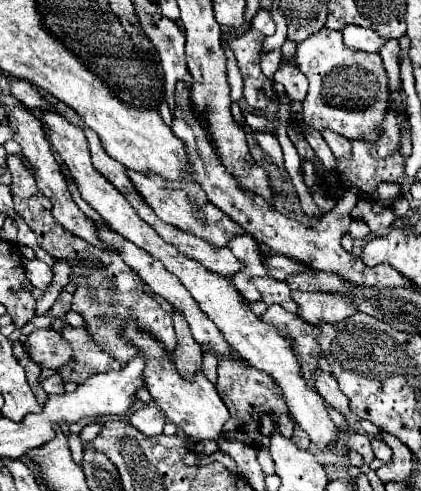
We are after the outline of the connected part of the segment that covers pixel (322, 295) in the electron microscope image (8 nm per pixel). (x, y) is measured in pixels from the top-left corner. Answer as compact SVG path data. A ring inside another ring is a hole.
M291 292L291 298L297 302L297 316L307 324L337 324L347 316L357 314L357 308L349 304L343 296L333 296L327 292Z

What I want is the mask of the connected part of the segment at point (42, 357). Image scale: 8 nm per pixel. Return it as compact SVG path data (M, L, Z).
M51 328L35 330L27 342L31 346L31 358L41 366L57 370L61 364L71 360L69 344Z

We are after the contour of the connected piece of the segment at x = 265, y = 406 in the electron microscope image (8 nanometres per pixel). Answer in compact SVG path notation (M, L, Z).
M219 358L215 386L217 386L217 392L219 392L221 400L229 408L231 418L237 420L237 430L233 430L233 432L227 432L225 430L223 432L223 438L237 440L237 442L249 444L253 448L259 448L259 436L261 436L261 432L259 432L259 420L261 420L263 414L267 414L267 416L273 416L275 414L279 419L279 432L285 438L291 438L293 436L294 426L289 417L287 404L285 404L285 400L283 400L281 390L277 388L277 384L273 384L273 378L271 376L265 376L263 372L257 372L255 368L249 368L249 364L245 364L245 362Z

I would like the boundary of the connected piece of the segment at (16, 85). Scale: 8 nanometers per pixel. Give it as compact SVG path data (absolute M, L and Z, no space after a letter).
M11 80L9 84L9 92L13 98L17 98L21 104L25 104L27 108L41 108L41 110L49 110L51 106L37 94L37 90L21 80Z

